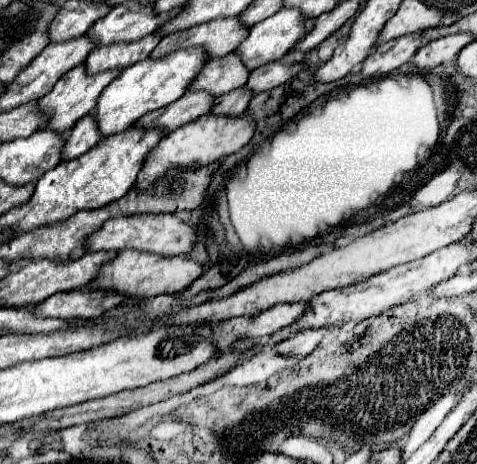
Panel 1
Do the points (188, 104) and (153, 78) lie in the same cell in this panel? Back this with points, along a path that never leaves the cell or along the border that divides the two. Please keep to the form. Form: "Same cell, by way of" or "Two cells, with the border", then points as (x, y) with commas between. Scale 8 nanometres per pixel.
Two cells, with the border (132, 128), (135, 121), (138, 121), (143, 115), (174, 103), (186, 92)

